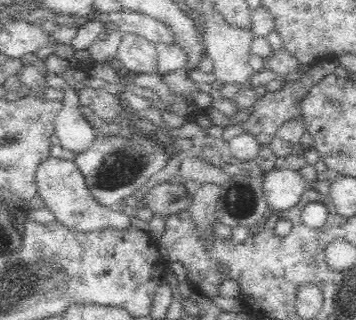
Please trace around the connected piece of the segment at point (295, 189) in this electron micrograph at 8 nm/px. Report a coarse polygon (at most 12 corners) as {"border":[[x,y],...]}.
{"border":[[291,167],[263,173],[271,211],[297,205],[305,187],[303,173]]}

